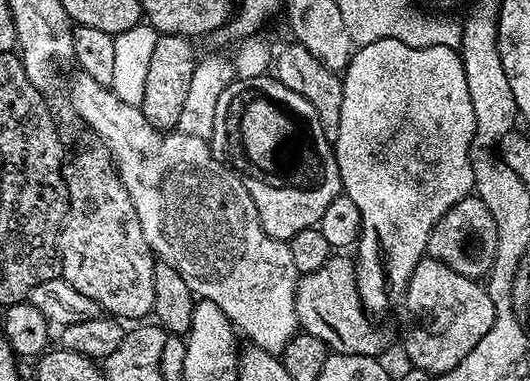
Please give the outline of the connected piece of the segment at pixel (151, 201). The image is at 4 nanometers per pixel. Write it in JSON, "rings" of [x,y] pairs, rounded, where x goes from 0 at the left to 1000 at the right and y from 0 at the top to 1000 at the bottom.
{"rings":[[[175,205],[155,207],[138,236],[138,268],[160,297],[162,325],[191,360],[189,381],[213,412],[232,493],[240,493],[247,535],[255,535],[262,598],[270,598],[270,622],[291,669],[323,693],[323,703],[353,735],[353,756],[360,756],[366,777],[413,798],[475,906],[528,934],[564,866],[557,808],[564,722],[549,685],[543,633],[515,625],[492,596],[481,525],[474,525],[453,465],[426,428],[425,438],[415,425],[419,417],[389,365],[340,346],[306,349],[270,304],[264,276],[234,270],[206,226],[189,226]]]}

